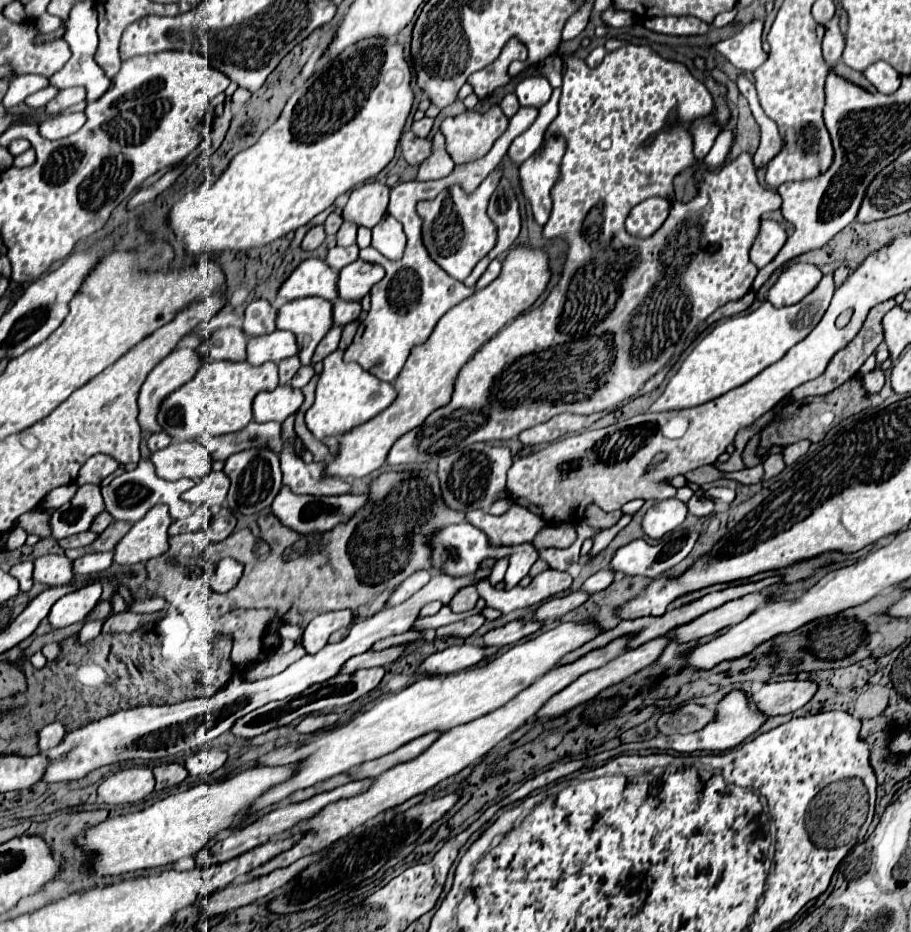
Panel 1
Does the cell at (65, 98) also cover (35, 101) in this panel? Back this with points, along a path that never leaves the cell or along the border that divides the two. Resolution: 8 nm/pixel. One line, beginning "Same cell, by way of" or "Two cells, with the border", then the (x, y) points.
Two cells, with the border (43, 109), (51, 100), (53, 100), (53, 98), (55, 98), (55, 96), (59, 94), (60, 91)

